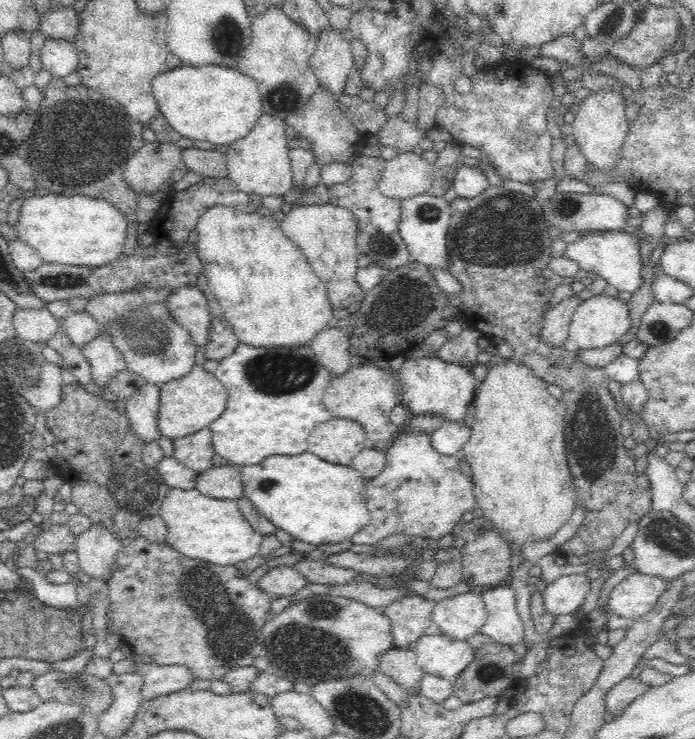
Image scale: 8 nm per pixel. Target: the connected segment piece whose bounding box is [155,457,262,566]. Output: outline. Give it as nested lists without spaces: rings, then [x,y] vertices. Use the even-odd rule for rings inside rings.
[[[164,457],[155,466],[168,486],[159,515],[164,519],[167,534],[165,542],[184,555],[184,558],[204,561],[218,566],[230,566],[244,562],[260,554],[262,535],[252,529],[244,519],[235,500],[209,497],[196,486],[197,475],[174,457]]]

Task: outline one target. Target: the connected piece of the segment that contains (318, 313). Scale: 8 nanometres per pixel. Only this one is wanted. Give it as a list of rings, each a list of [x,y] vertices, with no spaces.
[[[210,205],[198,219],[194,239],[208,287],[239,344],[306,347],[322,329],[334,325],[326,286],[274,217]]]

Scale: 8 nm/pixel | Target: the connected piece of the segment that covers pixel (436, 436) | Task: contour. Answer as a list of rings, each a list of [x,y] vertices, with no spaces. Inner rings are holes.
[[[444,421],[444,424],[431,435],[430,440],[438,454],[456,456],[459,450],[463,450],[470,435],[472,435],[472,428],[468,428],[463,421]]]

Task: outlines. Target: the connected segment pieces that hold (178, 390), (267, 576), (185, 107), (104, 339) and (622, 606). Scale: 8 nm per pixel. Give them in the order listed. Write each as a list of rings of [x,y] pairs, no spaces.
[[[195,364],[186,376],[169,380],[160,387],[160,402],[158,412],[159,432],[164,438],[177,439],[210,428],[227,405],[227,390],[222,383],[206,371],[203,366]]]
[[[278,565],[269,568],[257,581],[258,588],[271,599],[293,596],[307,585],[307,580],[292,565]]]
[[[180,65],[157,74],[151,83],[159,112],[168,121],[169,126],[181,137],[210,142],[214,147],[228,146],[234,144],[235,140],[243,139],[264,113],[258,84],[251,76],[240,71],[240,68],[226,65]]]
[[[100,334],[85,343],[82,354],[90,363],[90,374],[96,386],[104,386],[112,376],[126,369],[125,356],[115,347],[109,334]]]
[[[632,573],[613,588],[608,605],[612,614],[636,620],[654,608],[666,589],[667,581],[660,577]]]

